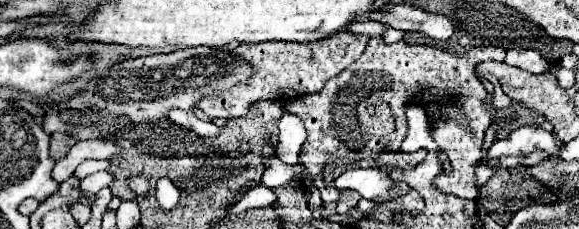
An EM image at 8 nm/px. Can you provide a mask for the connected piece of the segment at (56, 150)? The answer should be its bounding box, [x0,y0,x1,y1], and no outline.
[50,133,74,159]

